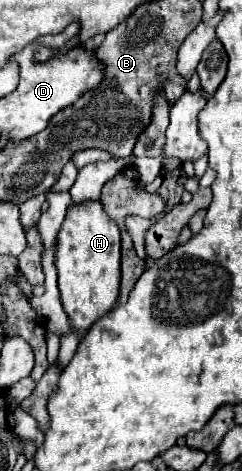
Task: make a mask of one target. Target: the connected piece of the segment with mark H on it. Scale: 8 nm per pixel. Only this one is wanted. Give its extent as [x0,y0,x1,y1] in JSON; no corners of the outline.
[56,203,120,331]

